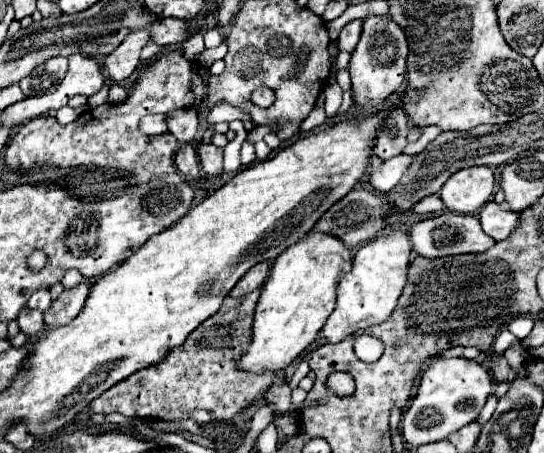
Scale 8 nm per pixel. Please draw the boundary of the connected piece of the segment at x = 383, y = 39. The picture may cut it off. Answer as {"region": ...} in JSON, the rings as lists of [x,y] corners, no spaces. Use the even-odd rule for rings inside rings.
{"region":[[[389,17],[365,19],[361,39],[349,63],[355,103],[363,105],[367,111],[377,109],[393,91],[401,87],[405,79],[405,63],[407,63],[407,41],[401,27],[397,27]]]}

